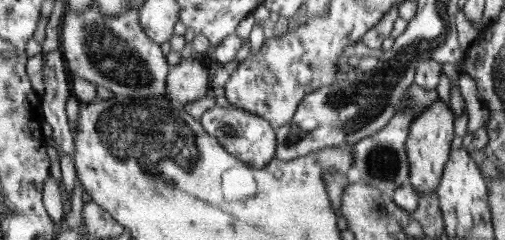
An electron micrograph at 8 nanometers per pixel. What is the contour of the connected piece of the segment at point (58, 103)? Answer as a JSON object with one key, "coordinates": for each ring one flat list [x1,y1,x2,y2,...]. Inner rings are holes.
{"coordinates":[[58,50,42,54,42,75,45,87,44,117,53,129,52,137,58,144,60,159,60,151,68,154,75,151,75,139,65,111,67,99,72,96,72,93,66,79,63,54]]}

